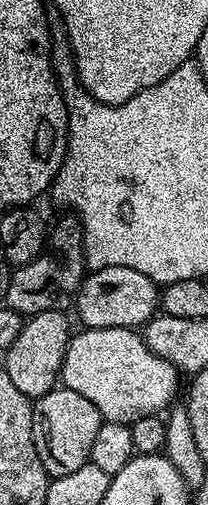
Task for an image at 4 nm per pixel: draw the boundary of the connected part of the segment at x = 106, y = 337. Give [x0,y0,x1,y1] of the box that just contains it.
[60,328,178,426]

